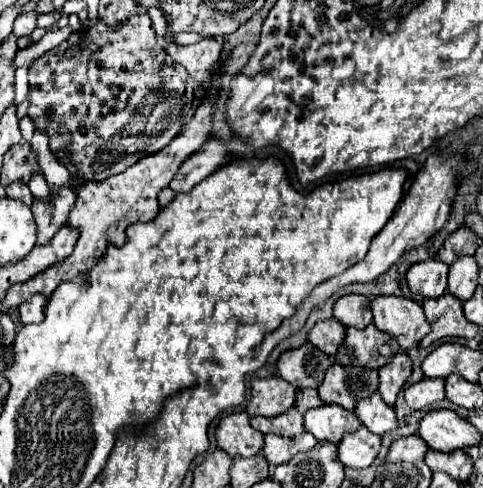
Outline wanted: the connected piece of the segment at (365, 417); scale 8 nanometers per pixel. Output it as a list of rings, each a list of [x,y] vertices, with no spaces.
[[[373,393],[367,399],[361,399],[355,407],[355,415],[361,423],[375,435],[383,435],[397,427],[397,417],[393,407],[389,407],[379,393]]]

